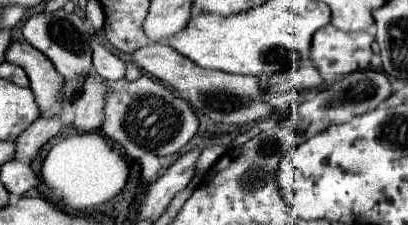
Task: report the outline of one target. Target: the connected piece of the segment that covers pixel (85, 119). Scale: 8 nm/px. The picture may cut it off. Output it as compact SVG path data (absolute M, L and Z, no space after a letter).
M91 72L83 84L81 94L71 104L75 110L73 126L77 132L97 132L103 124L103 108L109 92L109 82Z

